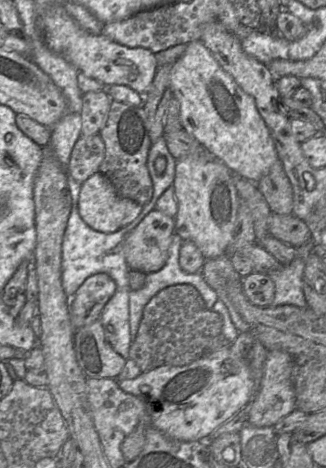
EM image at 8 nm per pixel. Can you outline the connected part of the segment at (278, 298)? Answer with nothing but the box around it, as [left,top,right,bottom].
[266,256,307,307]

